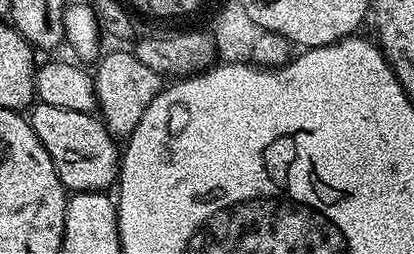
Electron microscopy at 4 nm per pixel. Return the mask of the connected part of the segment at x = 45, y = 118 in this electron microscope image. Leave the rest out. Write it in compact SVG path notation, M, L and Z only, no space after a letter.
M37 102L31 108L30 122L38 141L42 141L46 153L50 153L50 161L54 161L54 169L69 192L104 191L111 183L113 186L117 182L122 162L122 151L119 146L116 148L117 140L95 114L74 109L58 109L49 103Z

